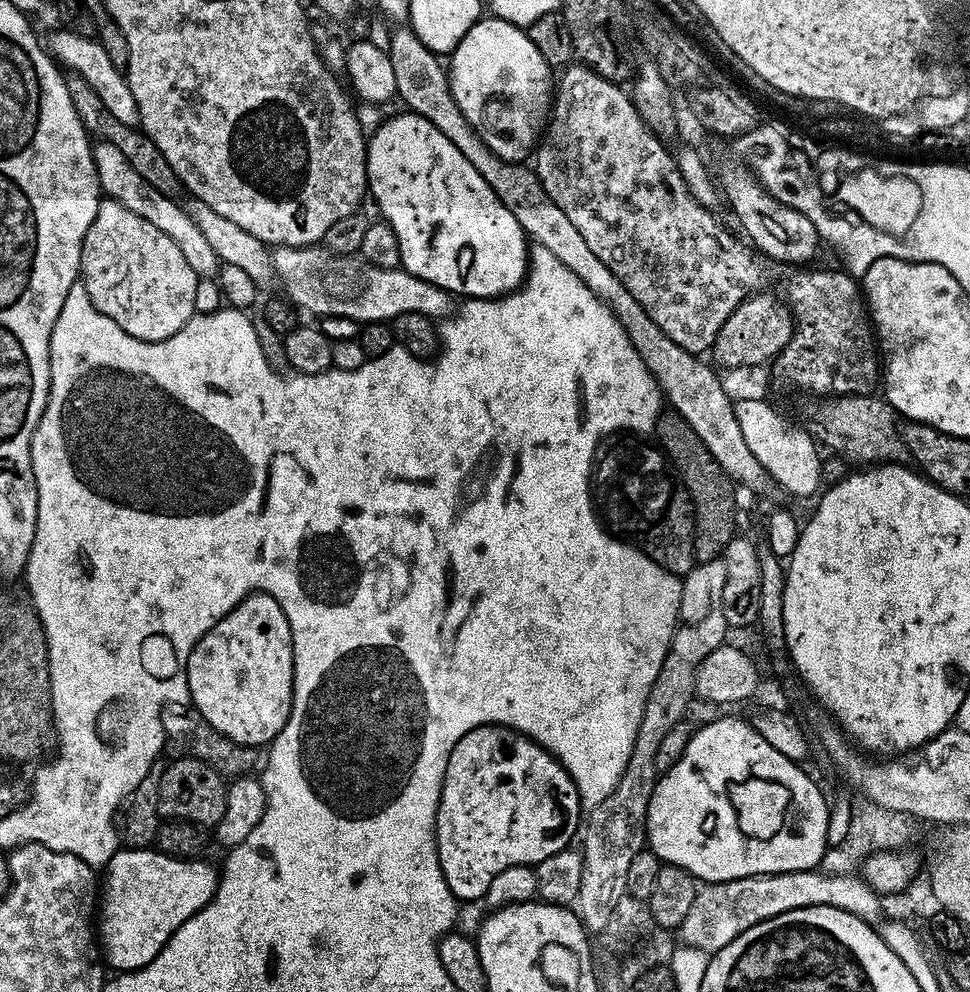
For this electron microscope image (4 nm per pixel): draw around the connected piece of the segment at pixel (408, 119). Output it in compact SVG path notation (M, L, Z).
M400 110L397 116L392 116L385 124L377 126L376 133L373 136L371 133L367 137L366 147L368 149L367 191L382 217L383 223L388 224L390 230L394 230L394 238L398 238L400 267L405 272L414 274L434 286L443 288L453 297L471 298L473 300L491 300L493 296L505 296L505 294L513 292L515 288L519 288L523 284L524 277L528 274L530 244L518 222L518 218L514 218L514 214L510 214L510 210L506 210L506 206L502 206L498 194L494 194L491 186L482 178L482 174L478 174L478 170L474 170L474 166L470 166L470 162L464 157L462 150L458 150L458 146L454 146L454 142L450 142L450 138L446 138L446 134L442 134L442 130L438 130L438 126L434 126L434 122L430 122L424 116L419 116L416 112Z

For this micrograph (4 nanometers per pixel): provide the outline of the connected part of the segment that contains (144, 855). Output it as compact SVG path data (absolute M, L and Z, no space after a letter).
M121 847L111 858L110 862L102 872L102 895L98 900L98 944L102 949L103 959L106 961L109 969L117 968L117 973L134 972L137 968L144 968L153 958L162 950L169 938L178 930L178 926L182 926L182 922L186 922L194 914L198 914L198 910L202 910L202 906L206 906L210 902L210 898L216 893L216 882L218 879L217 869L211 868L204 861L204 858L181 858L179 856L168 856L166 853L157 850L155 847L147 848L129 848Z

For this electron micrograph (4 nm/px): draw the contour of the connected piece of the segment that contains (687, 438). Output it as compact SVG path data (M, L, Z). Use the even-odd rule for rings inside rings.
M664 414L657 419L654 429L654 437L656 436L657 440L655 443L671 463L672 460L676 463L676 472L684 483L681 484L683 491L687 492L692 500L692 513L696 519L694 550L697 561L714 560L723 553L725 546L731 542L737 531L738 511L735 506L734 483L683 417L677 414L669 415Z

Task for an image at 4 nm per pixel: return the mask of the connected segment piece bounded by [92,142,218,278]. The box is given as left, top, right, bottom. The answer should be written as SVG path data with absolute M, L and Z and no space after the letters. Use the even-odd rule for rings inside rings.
M100 142L93 147L92 154L100 191L107 199L117 200L122 206L126 206L126 210L134 210L134 214L138 214L138 218L146 218L146 222L158 226L158 230L162 230L162 234L166 234L166 238L171 238L178 246L178 250L182 250L183 257L190 264L190 270L194 270L197 277L212 278L217 275L218 257L214 246L210 246L210 242L206 242L206 234L202 234L202 230L198 230L191 215L185 209L183 212L175 204L177 201L173 197L154 190L154 186L150 186L146 182L146 178L142 178L142 174L138 174L138 170L134 170L134 166L130 166L130 162L126 162L126 158L118 150L118 146Z

